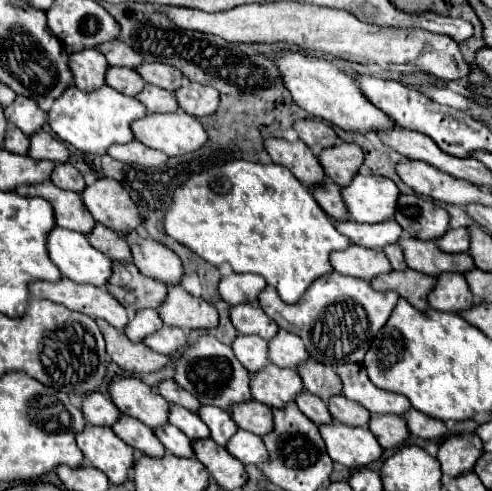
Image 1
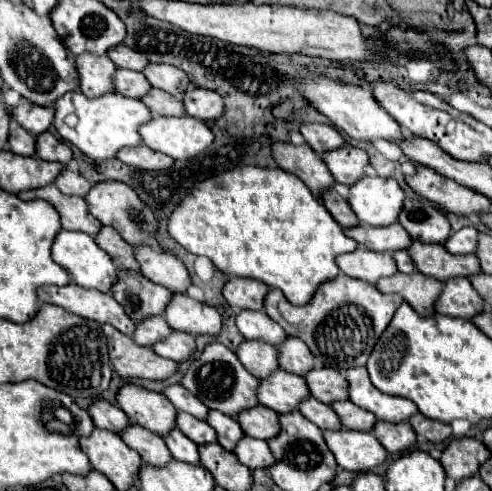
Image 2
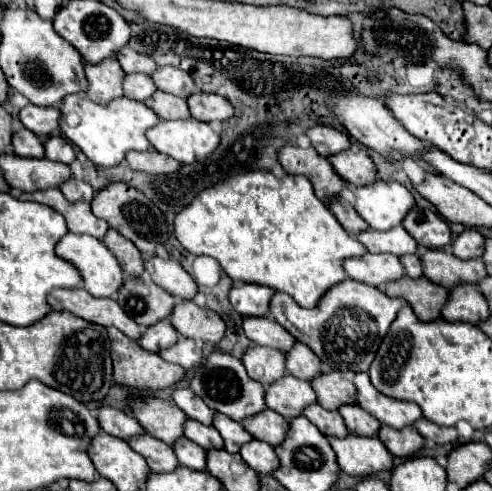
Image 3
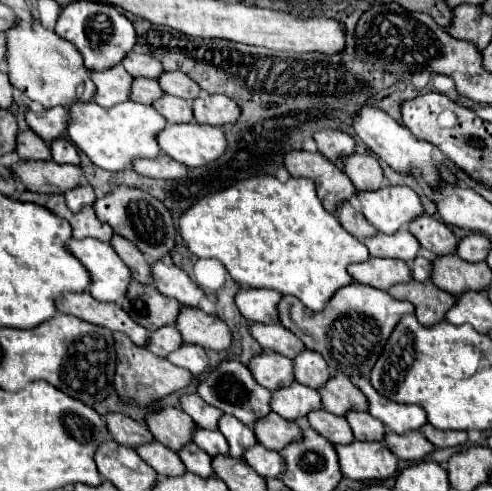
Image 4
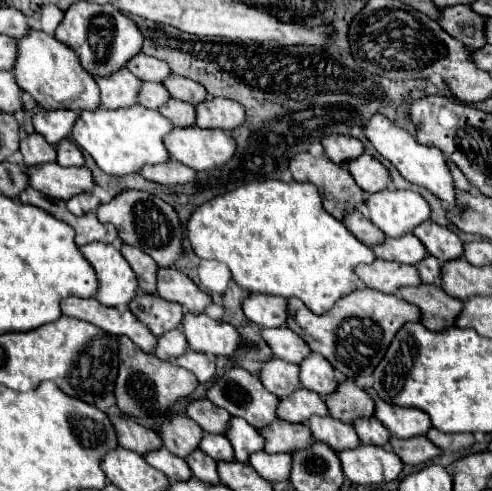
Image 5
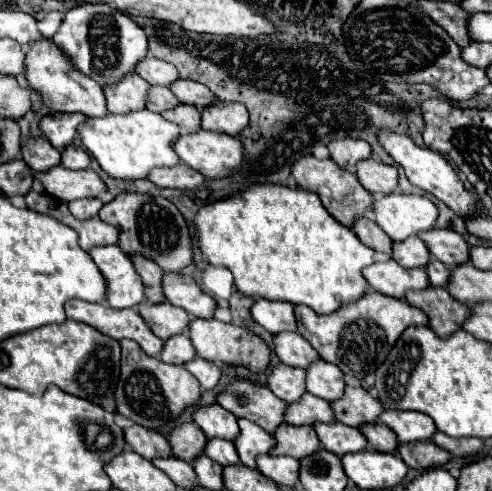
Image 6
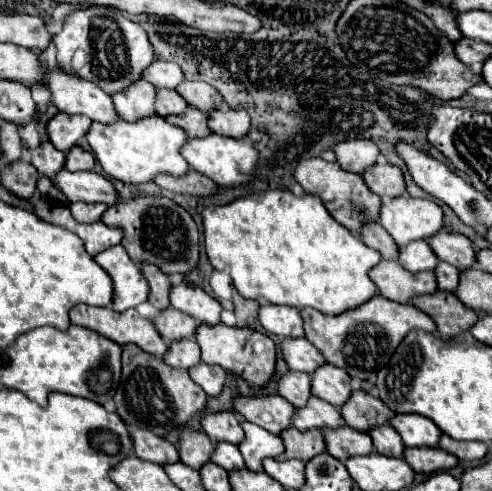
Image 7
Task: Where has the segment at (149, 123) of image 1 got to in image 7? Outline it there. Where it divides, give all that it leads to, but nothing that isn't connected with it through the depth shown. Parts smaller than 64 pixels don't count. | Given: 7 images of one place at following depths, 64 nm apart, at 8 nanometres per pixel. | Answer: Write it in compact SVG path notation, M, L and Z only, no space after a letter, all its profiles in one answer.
M210 134L206 138L188 138L184 142L182 156L196 172L208 176L210 180L214 180L216 184L222 184L222 186L238 186L238 184L248 182L252 176L252 170L256 168L256 162L258 162L258 152L256 152L256 148L250 146L248 140L244 140L244 138L234 140L234 138L226 138L226 136L218 136L218 134Z

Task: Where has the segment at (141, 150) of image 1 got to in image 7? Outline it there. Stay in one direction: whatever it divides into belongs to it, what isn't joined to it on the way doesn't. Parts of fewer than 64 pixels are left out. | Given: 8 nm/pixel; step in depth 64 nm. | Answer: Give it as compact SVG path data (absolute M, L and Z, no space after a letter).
M186 172L184 176L156 176L154 180L160 188L166 188L166 190L172 190L172 192L180 192L180 194L196 194L196 196L202 196L202 194L214 194L216 192L216 184L206 178L204 174L200 172Z

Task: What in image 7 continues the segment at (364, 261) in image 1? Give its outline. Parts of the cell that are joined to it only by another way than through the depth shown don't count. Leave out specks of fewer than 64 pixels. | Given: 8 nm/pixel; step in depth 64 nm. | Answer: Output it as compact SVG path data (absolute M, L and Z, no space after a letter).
M380 260L368 276L376 284L378 292L394 302L408 304L418 294L430 294L436 290L434 272L408 272L396 260Z

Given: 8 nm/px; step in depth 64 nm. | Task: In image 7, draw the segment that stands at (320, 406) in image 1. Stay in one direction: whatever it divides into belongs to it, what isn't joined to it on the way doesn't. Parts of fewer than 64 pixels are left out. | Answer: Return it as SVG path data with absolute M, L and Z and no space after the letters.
M348 426L320 428L320 430L322 430L324 442L326 442L326 450L342 462L350 456L364 456L374 450L372 440L366 432L358 432Z

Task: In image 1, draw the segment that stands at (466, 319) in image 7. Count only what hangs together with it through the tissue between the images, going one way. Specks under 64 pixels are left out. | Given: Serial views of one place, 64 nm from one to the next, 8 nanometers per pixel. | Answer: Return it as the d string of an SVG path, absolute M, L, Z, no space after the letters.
M392 270L384 276L376 276L376 280L370 280L370 286L380 292L394 290L402 298L406 298L414 308L426 310L428 308L428 292L434 288L434 278L426 276L416 270Z

